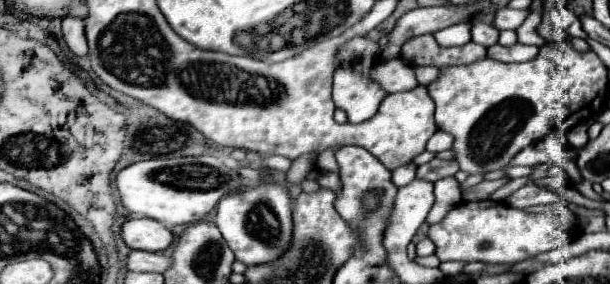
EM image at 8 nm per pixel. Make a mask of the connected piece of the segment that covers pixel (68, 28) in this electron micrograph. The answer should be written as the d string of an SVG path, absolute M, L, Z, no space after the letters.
M65 17L63 19L63 39L75 57L87 55L87 39L85 39L85 31L83 31L83 19Z

